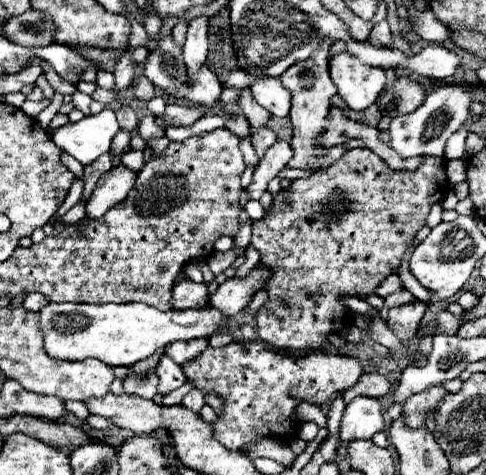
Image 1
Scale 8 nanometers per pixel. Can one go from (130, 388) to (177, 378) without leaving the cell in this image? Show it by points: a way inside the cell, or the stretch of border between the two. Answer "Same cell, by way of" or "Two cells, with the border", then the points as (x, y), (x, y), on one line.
Two cells, with the border (158, 393), (159, 379), (157, 374), (155, 374), (155, 368), (163, 354)

